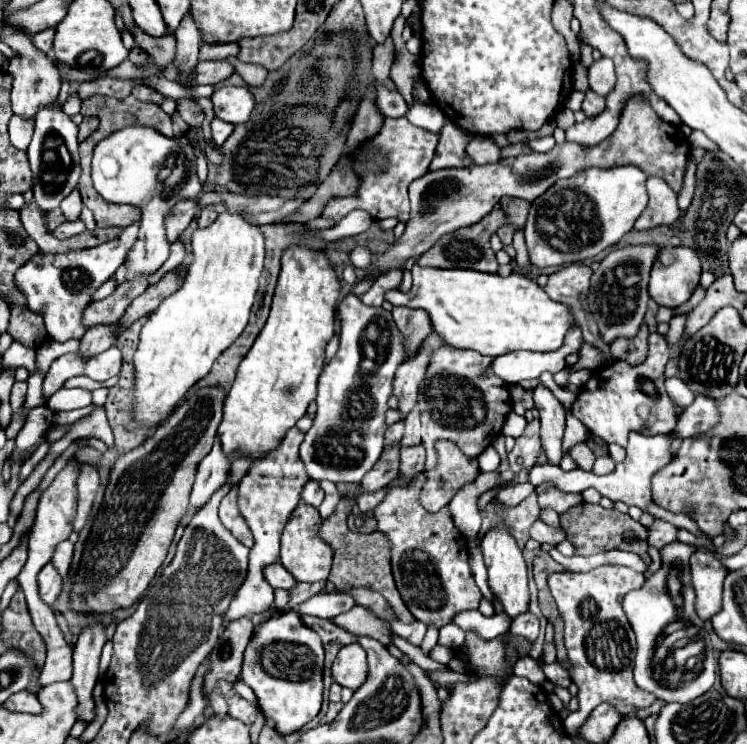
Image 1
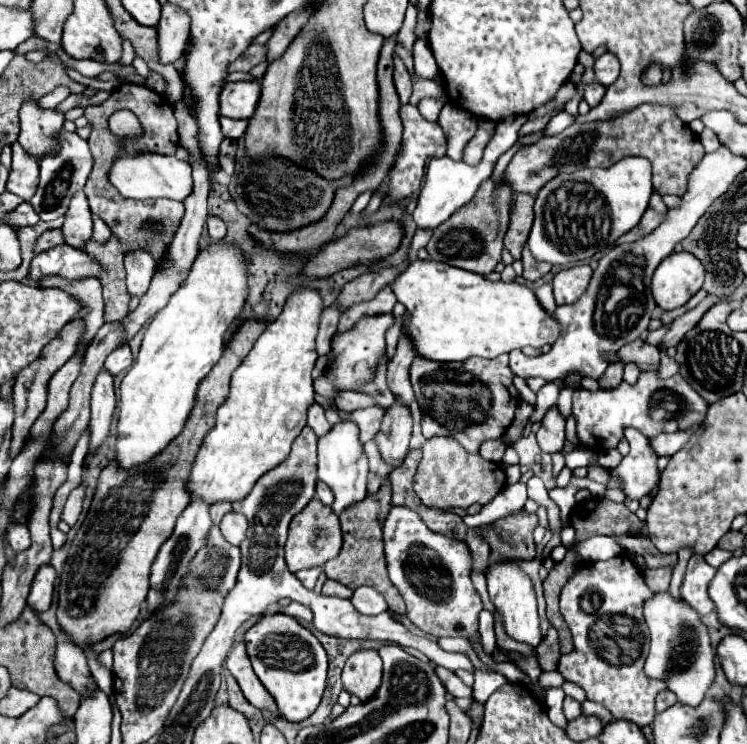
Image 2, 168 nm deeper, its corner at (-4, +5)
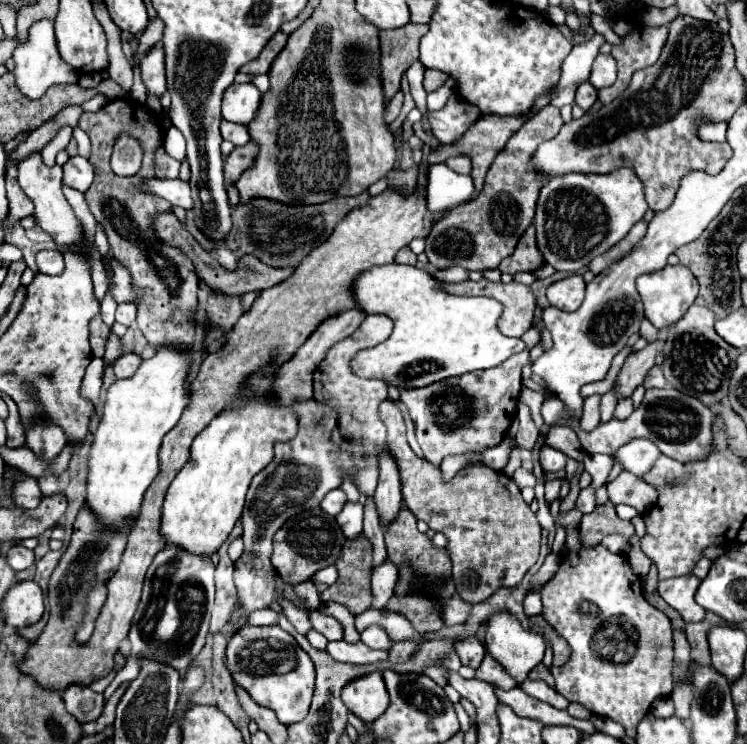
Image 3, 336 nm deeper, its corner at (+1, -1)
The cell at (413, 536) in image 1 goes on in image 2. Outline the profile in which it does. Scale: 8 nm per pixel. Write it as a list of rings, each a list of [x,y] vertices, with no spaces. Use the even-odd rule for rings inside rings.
[[[391,507],[385,521],[383,521],[383,541],[385,541],[385,555],[389,577],[393,585],[405,599],[407,617],[427,635],[433,637],[479,637],[477,633],[477,619],[483,609],[481,597],[471,583],[471,553],[463,541],[447,537],[443,533],[431,531],[417,511],[409,507]]]

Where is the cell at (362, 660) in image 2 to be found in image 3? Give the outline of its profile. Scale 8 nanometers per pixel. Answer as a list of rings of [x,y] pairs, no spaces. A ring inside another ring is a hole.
[[[370,673],[364,679],[352,681],[342,691],[344,705],[364,723],[372,723],[388,709],[388,691],[380,673]]]

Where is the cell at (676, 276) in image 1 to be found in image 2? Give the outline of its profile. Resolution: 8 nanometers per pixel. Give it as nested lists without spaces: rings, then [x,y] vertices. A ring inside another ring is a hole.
[[[687,251],[671,253],[653,275],[653,297],[663,311],[683,307],[703,285],[705,269]]]

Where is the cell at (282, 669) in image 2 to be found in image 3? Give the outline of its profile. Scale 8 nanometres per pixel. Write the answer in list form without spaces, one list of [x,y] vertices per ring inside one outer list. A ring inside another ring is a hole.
[[[244,625],[236,631],[226,647],[226,667],[234,683],[240,685],[258,705],[272,709],[284,725],[302,721],[308,715],[316,677],[314,665],[296,639],[278,625]]]

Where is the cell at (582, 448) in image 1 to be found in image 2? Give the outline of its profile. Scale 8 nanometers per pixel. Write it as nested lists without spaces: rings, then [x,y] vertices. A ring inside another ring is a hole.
[[[587,465],[587,477],[589,479],[593,479],[593,481],[597,481],[597,483],[603,483],[605,485],[605,481],[607,481],[607,469],[603,469],[603,467],[599,467],[599,465]]]

